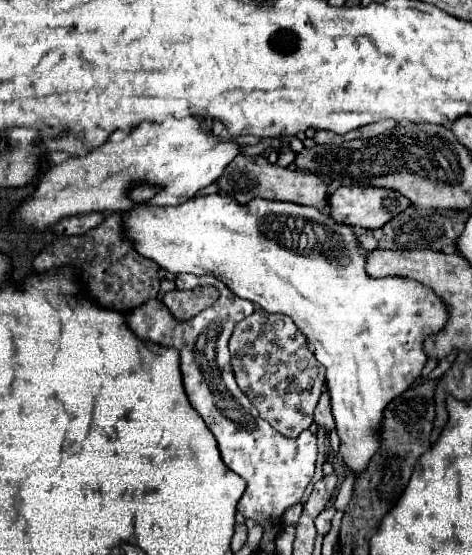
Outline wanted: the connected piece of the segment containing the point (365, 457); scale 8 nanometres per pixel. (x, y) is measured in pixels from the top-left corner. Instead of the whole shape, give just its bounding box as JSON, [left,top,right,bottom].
[125,195,447,477]

